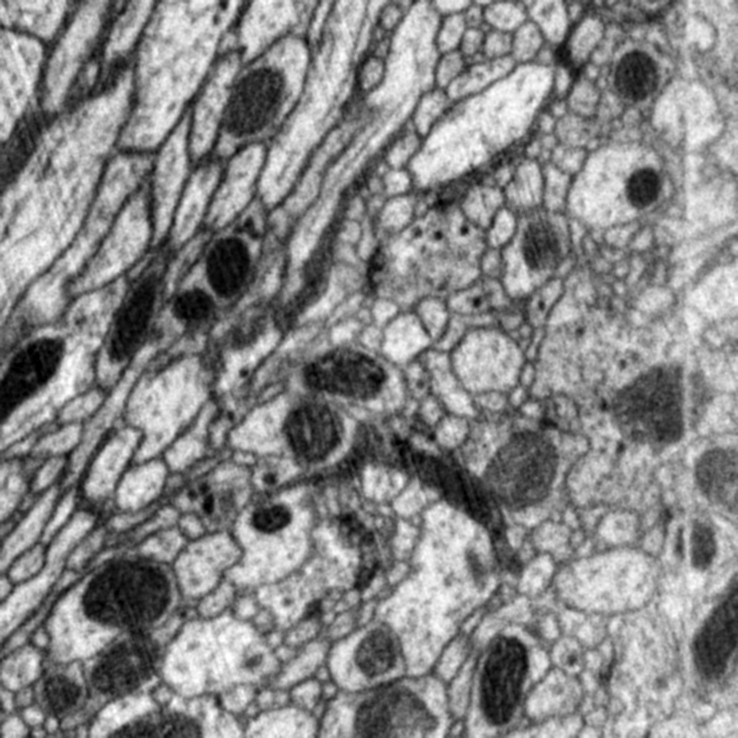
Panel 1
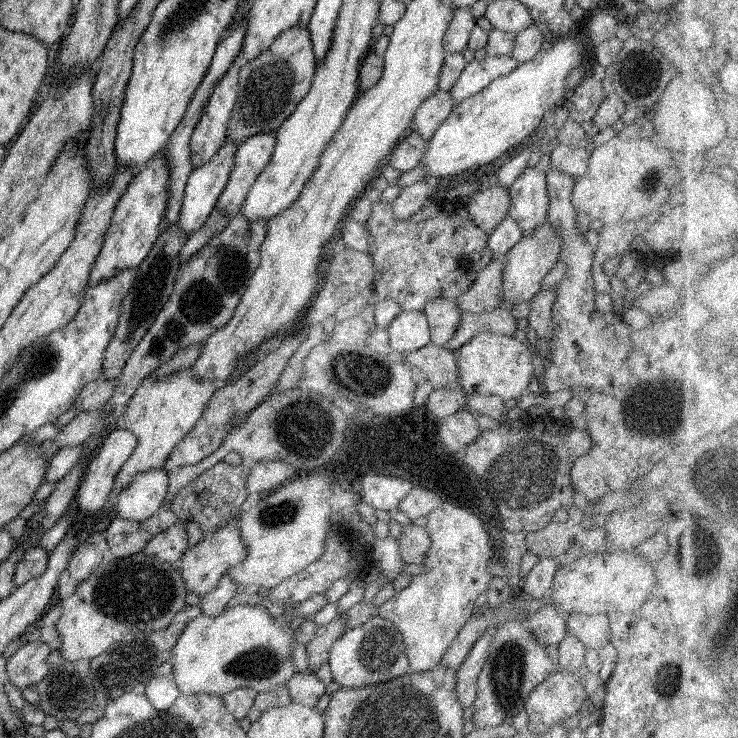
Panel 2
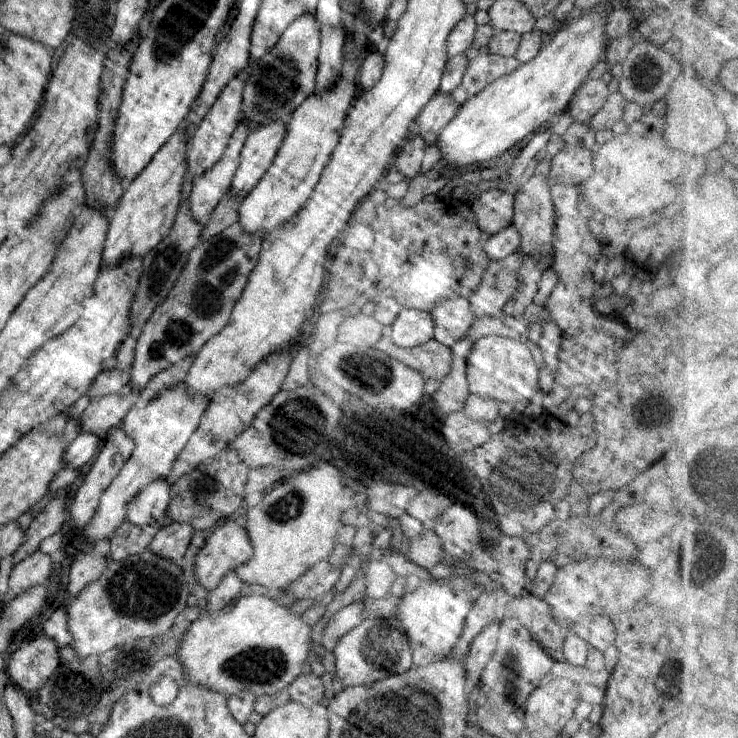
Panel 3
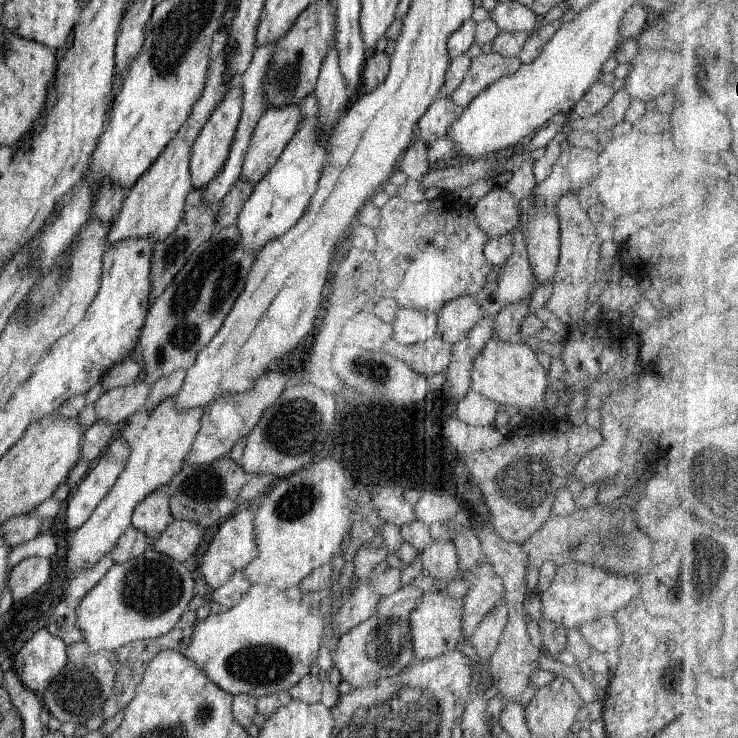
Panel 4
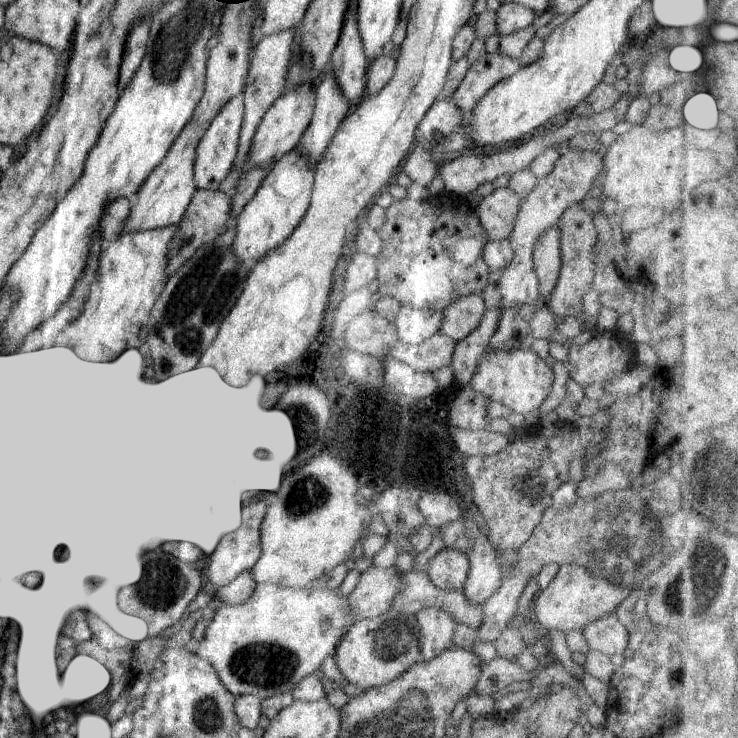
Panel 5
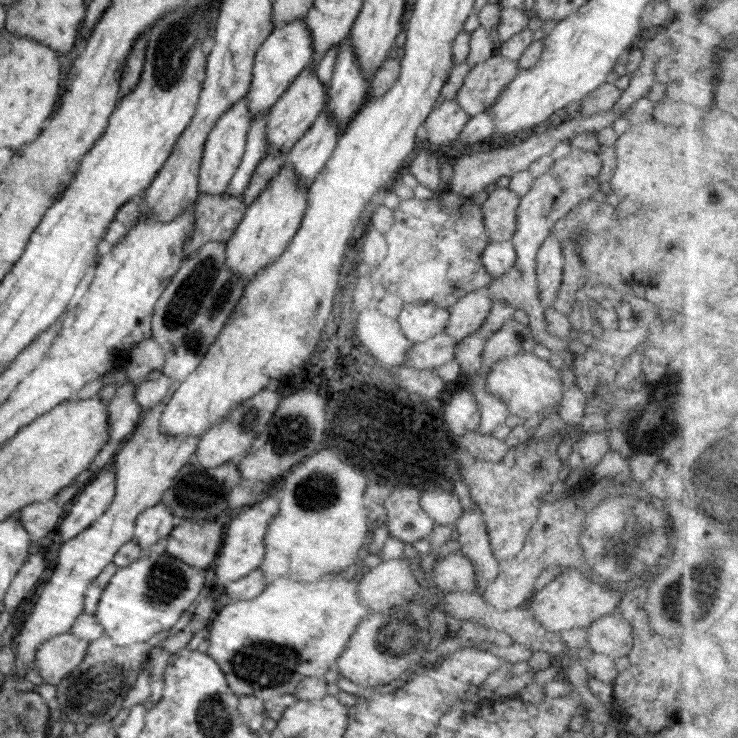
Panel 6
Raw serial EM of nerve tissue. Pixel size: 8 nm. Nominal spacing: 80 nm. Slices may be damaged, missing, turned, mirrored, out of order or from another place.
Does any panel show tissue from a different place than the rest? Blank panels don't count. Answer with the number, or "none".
none

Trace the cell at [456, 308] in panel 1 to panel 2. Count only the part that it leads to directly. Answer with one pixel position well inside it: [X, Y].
[488, 293]

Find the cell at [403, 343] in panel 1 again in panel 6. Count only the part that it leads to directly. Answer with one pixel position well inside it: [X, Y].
[418, 322]

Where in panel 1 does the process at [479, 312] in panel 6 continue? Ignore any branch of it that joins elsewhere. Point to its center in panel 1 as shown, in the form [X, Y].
[434, 313]

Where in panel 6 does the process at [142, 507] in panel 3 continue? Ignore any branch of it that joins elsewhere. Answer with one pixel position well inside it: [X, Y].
[153, 527]

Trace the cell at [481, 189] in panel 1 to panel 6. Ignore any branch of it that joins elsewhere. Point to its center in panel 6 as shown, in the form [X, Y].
[500, 211]

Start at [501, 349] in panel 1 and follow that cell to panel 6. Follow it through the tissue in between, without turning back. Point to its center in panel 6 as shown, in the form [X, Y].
[528, 384]

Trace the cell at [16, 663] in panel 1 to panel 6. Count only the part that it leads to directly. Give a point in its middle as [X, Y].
[56, 658]

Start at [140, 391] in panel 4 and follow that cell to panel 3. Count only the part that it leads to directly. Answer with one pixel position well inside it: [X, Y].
[101, 414]

